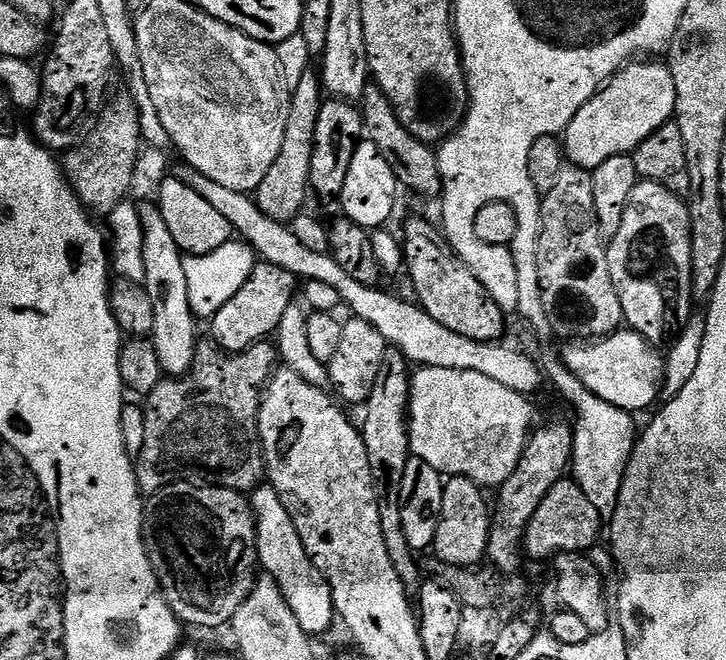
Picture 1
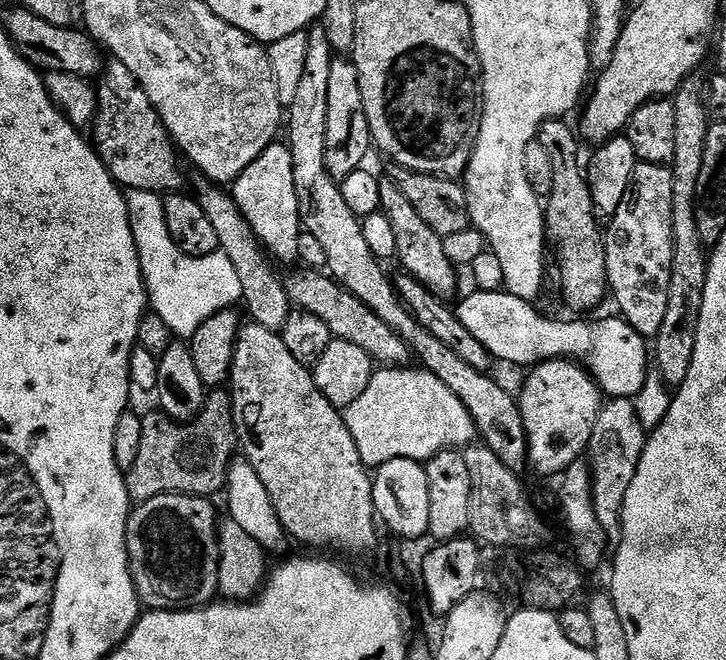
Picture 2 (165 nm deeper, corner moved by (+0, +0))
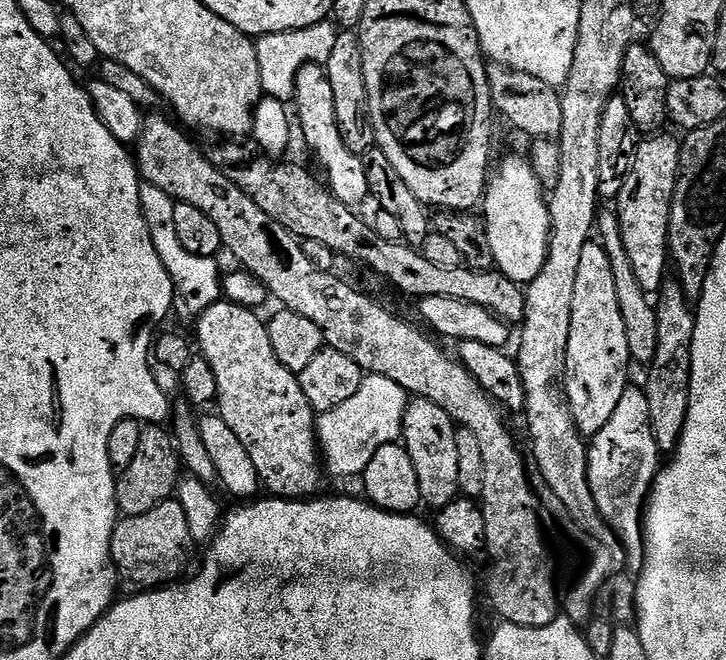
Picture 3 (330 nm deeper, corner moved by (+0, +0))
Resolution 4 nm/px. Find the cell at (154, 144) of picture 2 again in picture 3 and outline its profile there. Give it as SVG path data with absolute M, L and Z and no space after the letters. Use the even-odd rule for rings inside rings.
M149 115L144 121L144 131L141 132L134 148L134 159L141 181L150 186L158 186L158 190L170 194L170 198L177 204L203 210L214 221L214 226L218 226L218 234L222 234L224 248L232 251L233 258L240 263L237 265L254 278L258 278L258 282L262 282L262 286L268 291L269 297L280 303L277 305L281 309L302 314L302 318L310 318L310 322L315 322L318 330L322 330L327 347L346 354L346 358L354 358L354 362L358 362L360 369L369 376L381 376L390 378L390 382L398 382L398 386L402 386L402 390L408 393L409 397L429 400L434 402L434 406L442 406L442 410L450 414L453 424L470 430L478 437L484 463L482 494L478 500L486 518L486 552L487 556L489 555L488 600L505 624L523 628L550 626L550 622L554 622L562 612L558 588L556 592L556 564L552 561L552 552L548 549L547 538L544 537L546 524L542 519L536 489L532 487L532 476L525 453L524 456L520 453L511 430L504 425L505 417L496 401L485 394L478 382L474 382L474 378L461 366L455 355L447 356L435 344L437 341L423 327L420 329L407 324L402 317L395 316L390 309L383 308L378 301L371 300L364 292L359 292L354 285L339 280L336 272L318 270L318 266L314 266L314 262L306 258L303 243L293 236L290 230L286 230L286 226L278 226L278 222L274 222L274 218L270 218L270 214L266 214L266 210L262 210L262 206L254 202L254 198L246 195L230 177L212 165L211 159L205 153L203 156L192 145L191 138L187 136L189 133L183 127L169 120L164 116Z

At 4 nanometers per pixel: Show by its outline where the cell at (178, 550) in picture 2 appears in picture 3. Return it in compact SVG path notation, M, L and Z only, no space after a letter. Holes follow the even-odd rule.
M174 498L146 510L146 514L124 516L112 531L112 567L123 583L133 584L136 590L155 590L179 581L192 560L192 551L190 526L186 526L182 506Z

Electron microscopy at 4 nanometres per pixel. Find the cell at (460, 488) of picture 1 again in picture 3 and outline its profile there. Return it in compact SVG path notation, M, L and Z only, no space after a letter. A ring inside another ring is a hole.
M412 398L404 409L404 430L402 443L414 462L414 474L418 474L418 490L421 505L426 509L439 510L450 506L461 495L458 486L458 442L457 425L453 424L450 414L434 402Z

